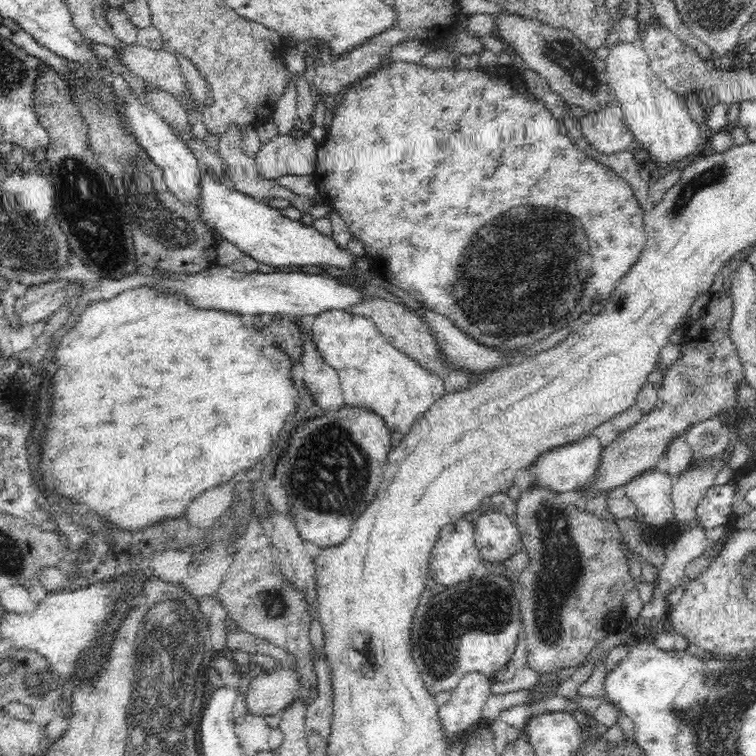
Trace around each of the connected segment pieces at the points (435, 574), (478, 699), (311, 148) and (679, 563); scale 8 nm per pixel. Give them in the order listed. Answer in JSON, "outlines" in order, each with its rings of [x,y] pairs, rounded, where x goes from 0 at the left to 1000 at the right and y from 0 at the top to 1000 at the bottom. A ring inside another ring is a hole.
{"outlines":[[[[606,687],[602,692],[593,693],[577,717],[567,745],[567,763],[589,778],[627,766],[630,751],[640,742],[634,735],[628,722],[627,690]]],[[[622,889],[608,899],[597,923],[579,939],[590,972],[608,974],[616,964],[638,955],[638,937],[651,919],[653,901],[653,897],[639,897],[630,889]]],[[[368,176],[348,189],[335,208],[343,231],[351,238],[378,231],[413,233],[422,192],[423,188],[413,184],[410,176],[394,183]]],[[[927,696],[913,700],[907,708],[899,708],[894,717],[880,722],[877,749],[868,766],[880,796],[884,794],[886,780],[901,775],[911,745],[926,735],[937,734],[939,726],[940,721],[934,710],[934,700]]]]}

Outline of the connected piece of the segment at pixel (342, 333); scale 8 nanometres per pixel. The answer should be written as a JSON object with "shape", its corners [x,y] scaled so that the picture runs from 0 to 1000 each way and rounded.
{"shape":[[[447,409],[423,413],[417,418],[411,439],[429,479],[447,491],[458,529],[466,526],[468,537],[471,532],[474,534],[479,532],[479,540],[493,542],[504,550],[515,569],[526,569],[529,574],[537,577],[542,571],[545,560],[590,520],[582,497],[558,487],[548,475],[521,460],[520,455],[511,452],[499,431],[487,419],[466,417],[460,411]]]}

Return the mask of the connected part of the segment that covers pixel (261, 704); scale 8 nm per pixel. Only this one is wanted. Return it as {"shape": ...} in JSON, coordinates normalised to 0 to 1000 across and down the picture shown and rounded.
{"shape":[[[370,884],[362,889],[344,889],[333,898],[324,929],[327,942],[336,947],[357,947],[373,940],[396,923],[397,890],[386,884]]]}

